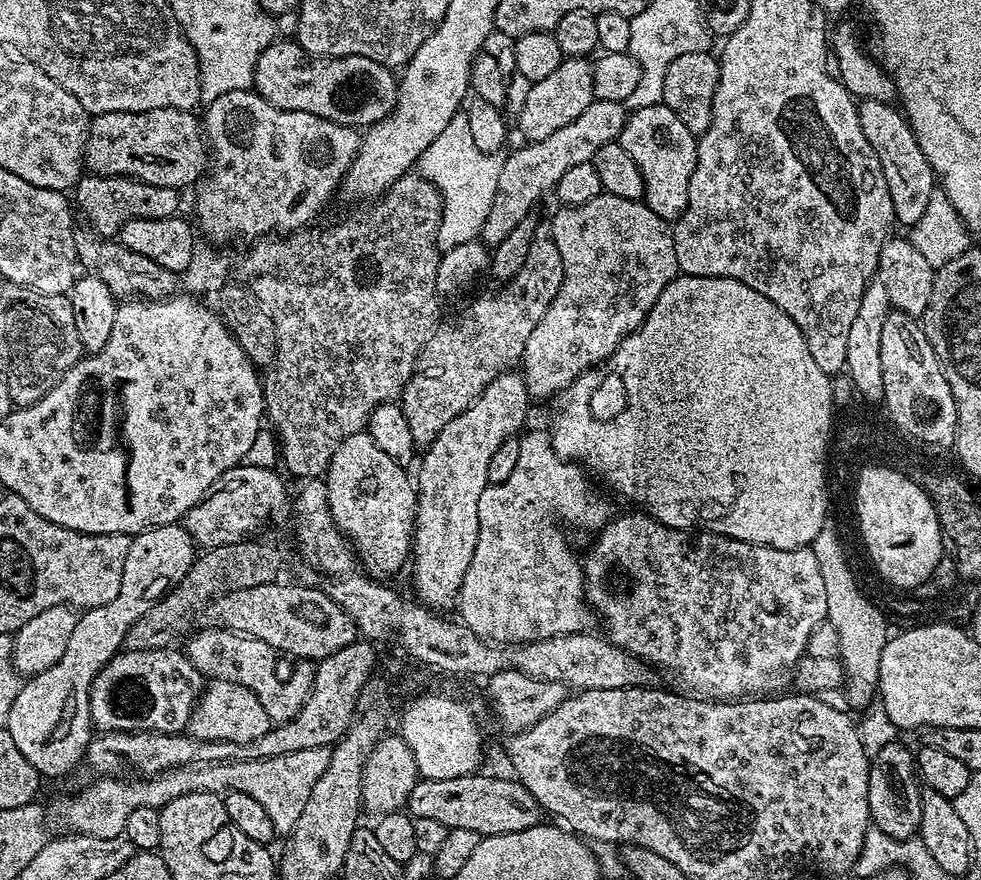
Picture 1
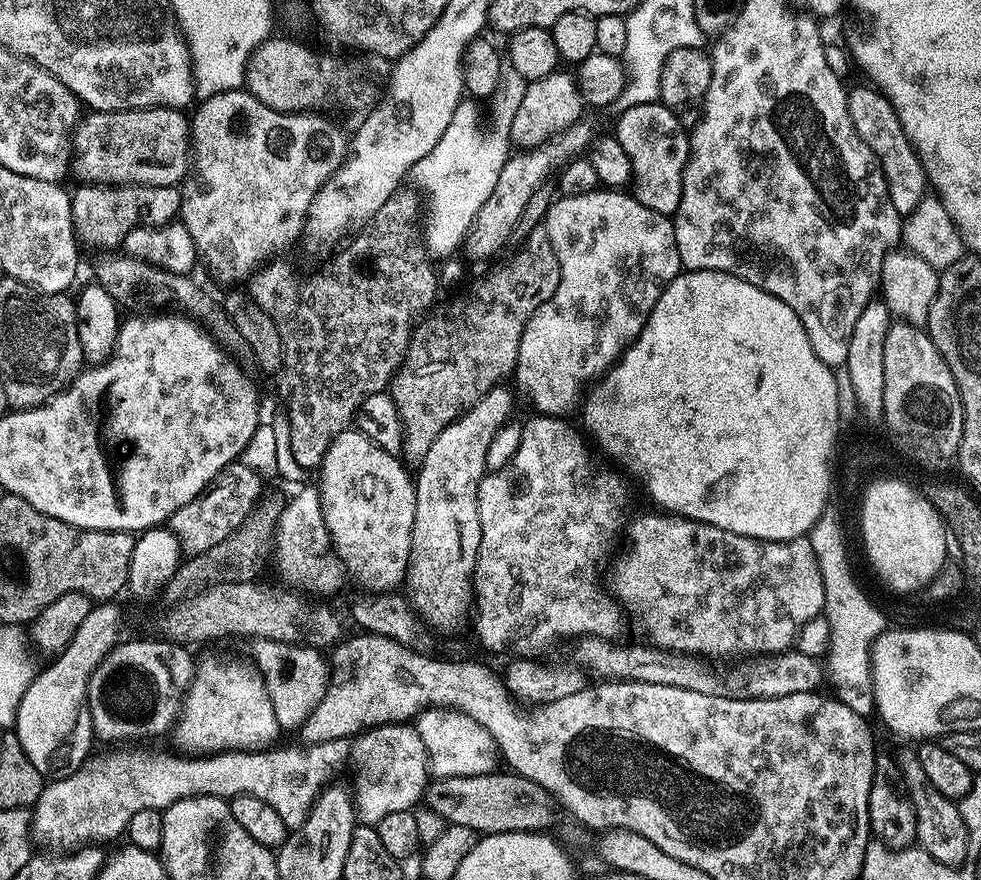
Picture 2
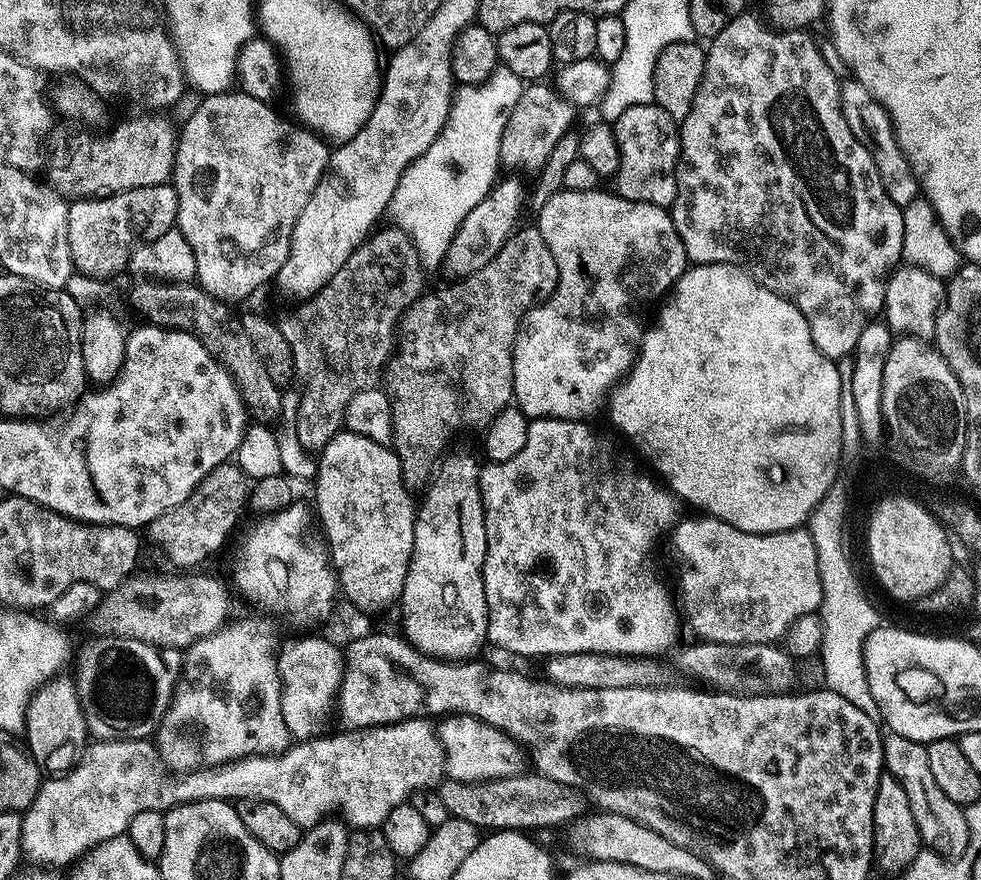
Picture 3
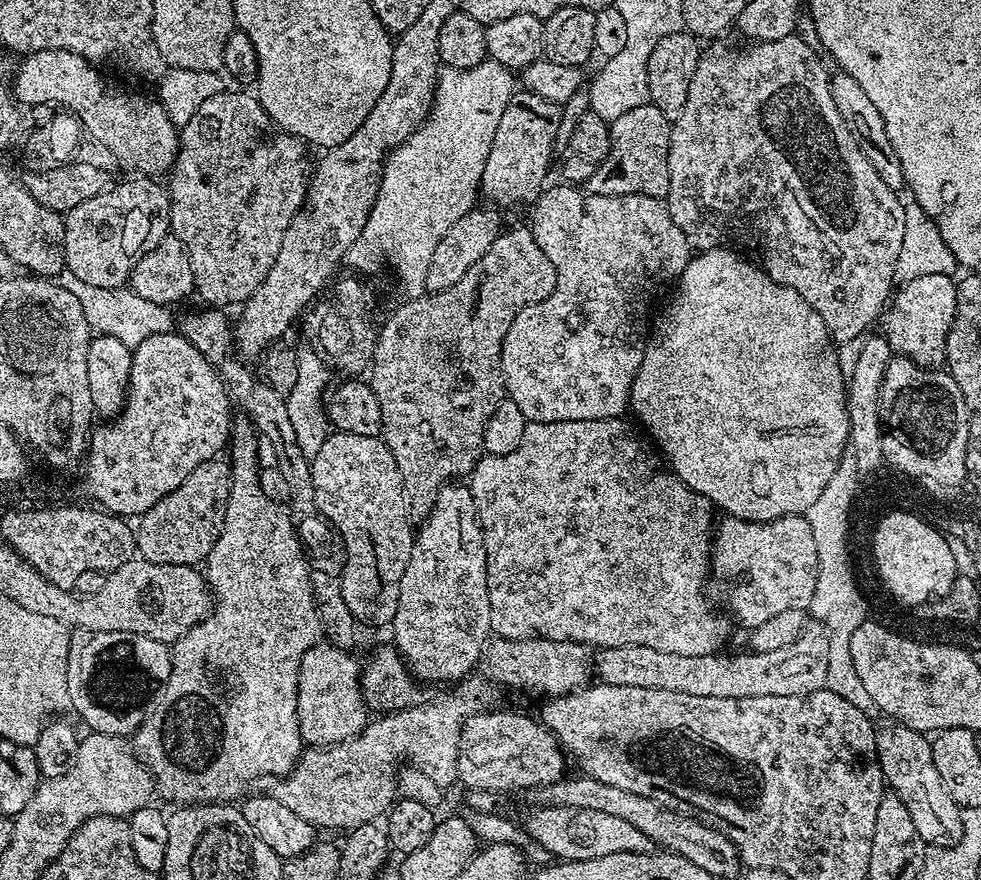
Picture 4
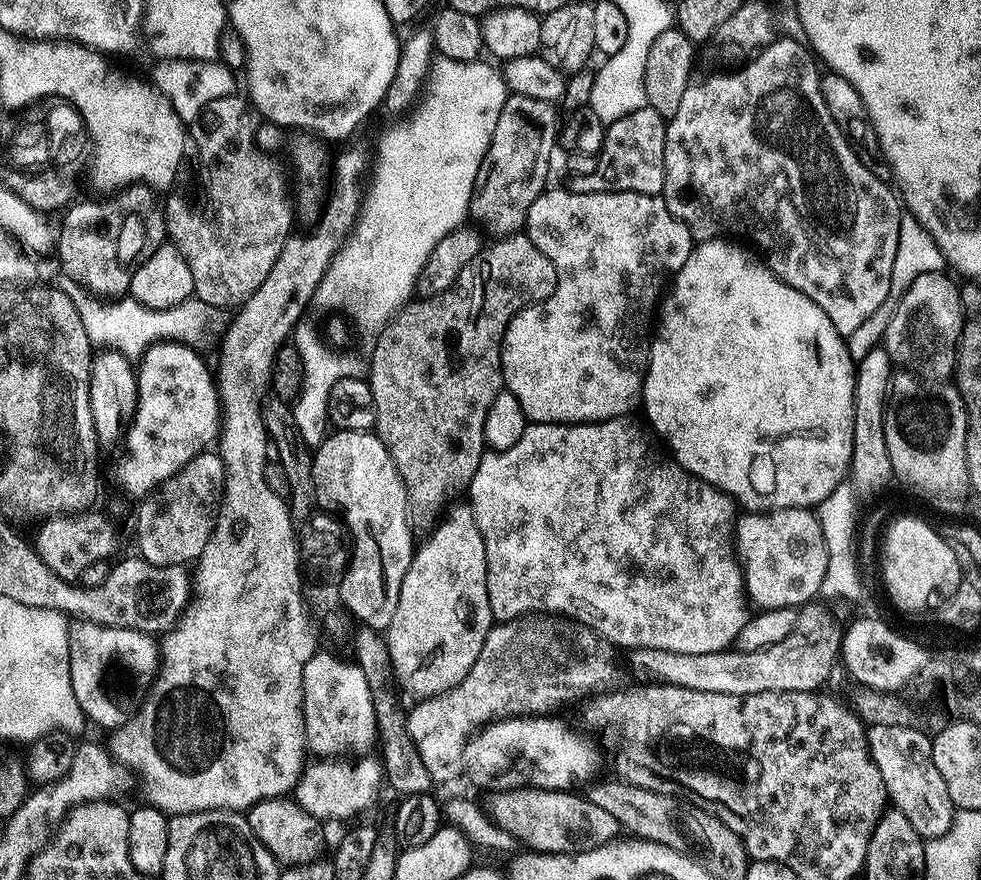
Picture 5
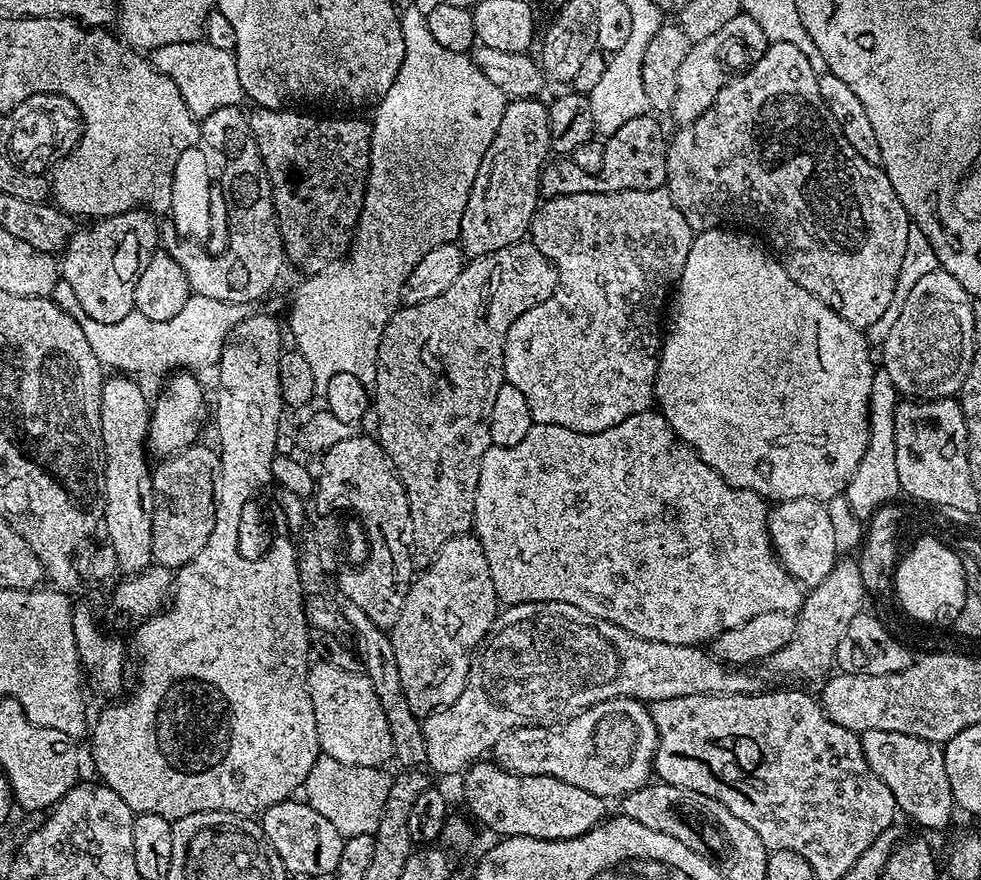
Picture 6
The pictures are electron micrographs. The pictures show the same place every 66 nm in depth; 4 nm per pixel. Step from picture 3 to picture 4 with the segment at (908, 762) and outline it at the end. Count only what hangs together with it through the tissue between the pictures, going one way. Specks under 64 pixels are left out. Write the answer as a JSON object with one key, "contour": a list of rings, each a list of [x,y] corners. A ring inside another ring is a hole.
{"contour":[[[888,722],[885,728],[876,728],[876,760],[884,775],[885,785],[896,792],[906,804],[906,810],[910,810],[910,818],[918,834],[922,834],[925,845],[938,844],[948,848],[951,844],[957,844],[960,841],[957,829],[960,828],[961,809],[954,798],[950,798],[938,774],[938,766],[934,766],[931,739],[902,723]]]}

